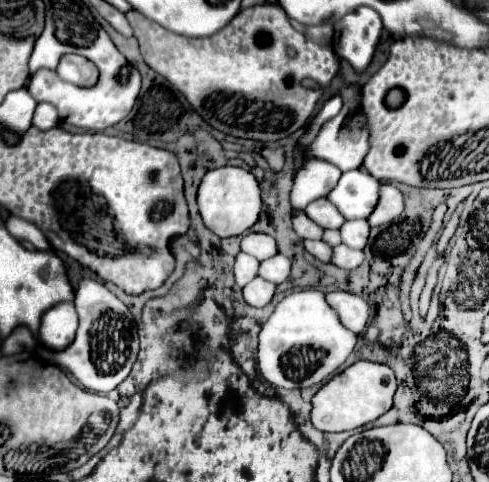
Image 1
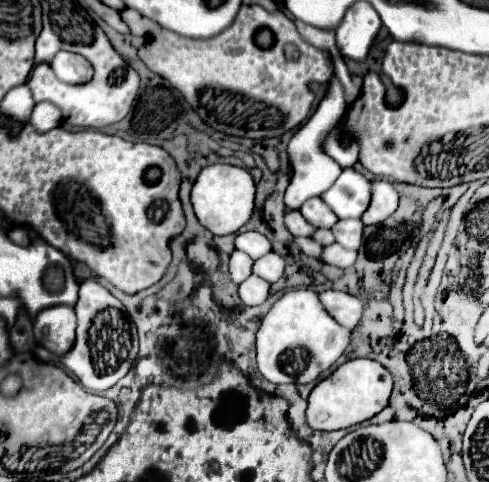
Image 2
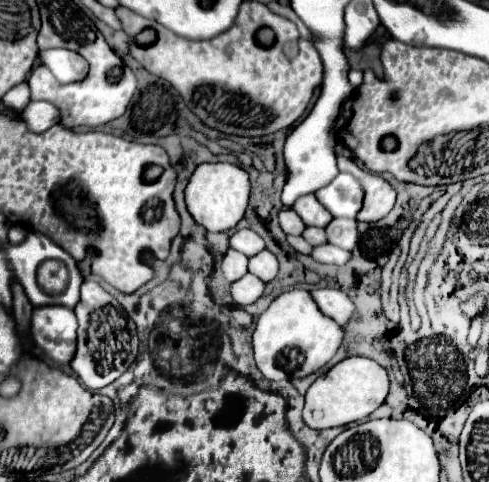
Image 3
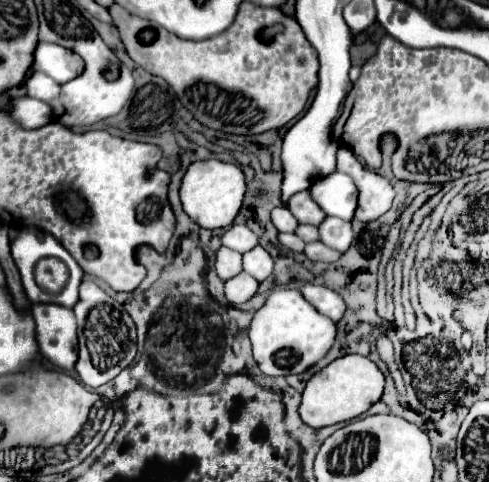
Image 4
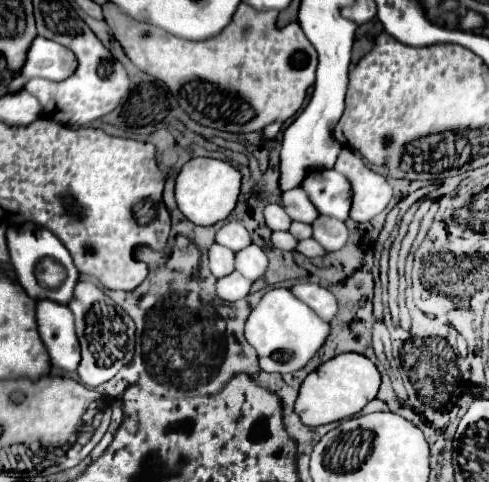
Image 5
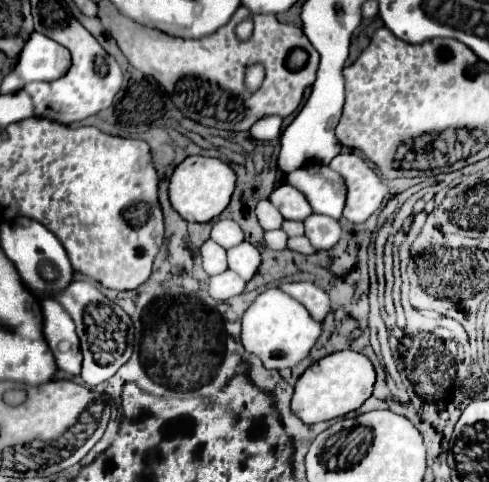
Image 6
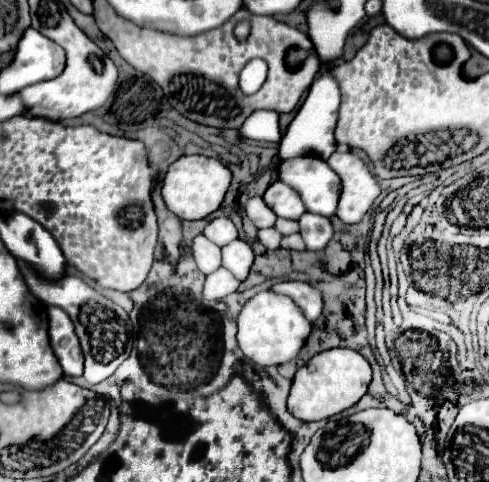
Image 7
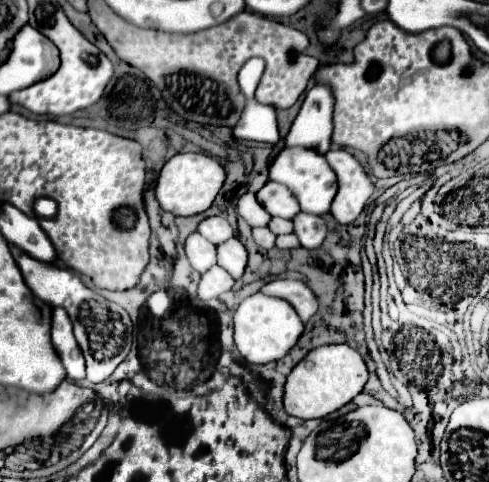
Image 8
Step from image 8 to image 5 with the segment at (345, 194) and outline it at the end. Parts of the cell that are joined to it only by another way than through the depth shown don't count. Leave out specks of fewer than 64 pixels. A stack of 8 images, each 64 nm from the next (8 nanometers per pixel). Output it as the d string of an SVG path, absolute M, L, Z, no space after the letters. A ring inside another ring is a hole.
M342 148L334 170L344 174L352 184L354 192L350 210L352 220L368 222L388 206L392 198L390 184L386 182L384 176L366 168L364 162L350 148Z

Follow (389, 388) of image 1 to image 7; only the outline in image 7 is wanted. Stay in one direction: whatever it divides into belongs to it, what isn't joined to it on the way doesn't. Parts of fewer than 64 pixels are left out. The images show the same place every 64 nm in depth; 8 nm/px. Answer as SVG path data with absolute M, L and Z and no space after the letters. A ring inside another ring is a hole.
M332 348L320 352L296 372L288 398L288 412L292 412L292 416L296 416L302 422L326 420L354 406L368 392L370 382L372 368L360 352L348 348Z

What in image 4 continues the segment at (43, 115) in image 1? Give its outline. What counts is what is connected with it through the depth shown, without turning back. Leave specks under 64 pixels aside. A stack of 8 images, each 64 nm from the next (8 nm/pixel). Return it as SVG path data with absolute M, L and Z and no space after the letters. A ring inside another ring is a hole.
M30 96L12 100L8 114L20 126L24 126L28 130L36 130L36 128L42 128L44 124L52 122L52 108L48 108L48 104L44 104L36 98L30 98Z

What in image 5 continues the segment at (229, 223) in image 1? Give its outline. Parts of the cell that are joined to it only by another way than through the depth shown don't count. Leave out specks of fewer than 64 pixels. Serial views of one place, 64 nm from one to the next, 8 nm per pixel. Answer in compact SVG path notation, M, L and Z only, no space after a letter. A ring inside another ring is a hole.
M192 158L184 164L176 178L176 202L180 212L196 226L214 226L224 222L236 208L240 184L242 174L230 162L214 158Z

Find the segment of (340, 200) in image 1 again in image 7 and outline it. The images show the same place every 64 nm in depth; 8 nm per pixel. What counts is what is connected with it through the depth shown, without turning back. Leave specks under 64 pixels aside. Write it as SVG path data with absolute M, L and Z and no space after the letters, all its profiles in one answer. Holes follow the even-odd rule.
M302 156L280 164L280 180L294 188L308 212L320 216L334 216L340 198L340 176L320 158Z

